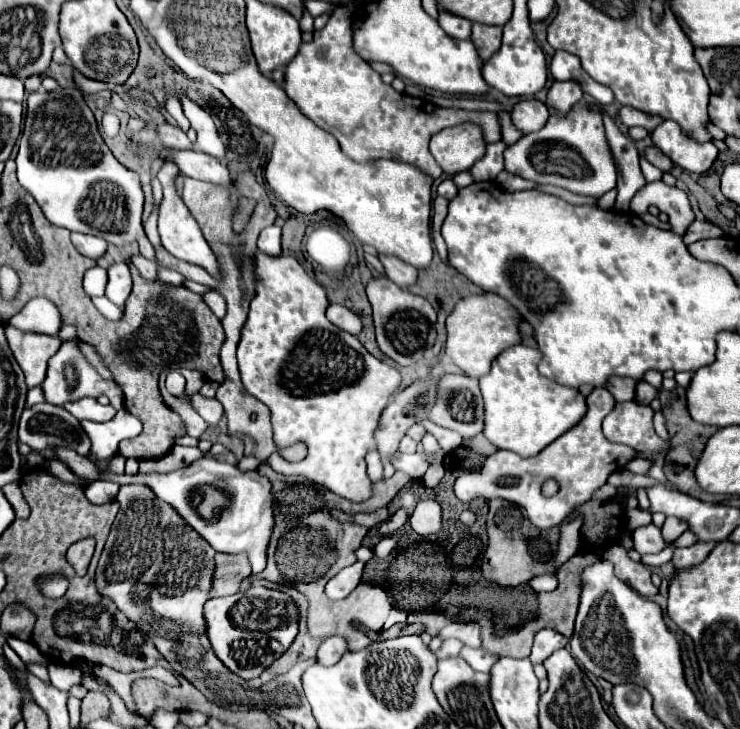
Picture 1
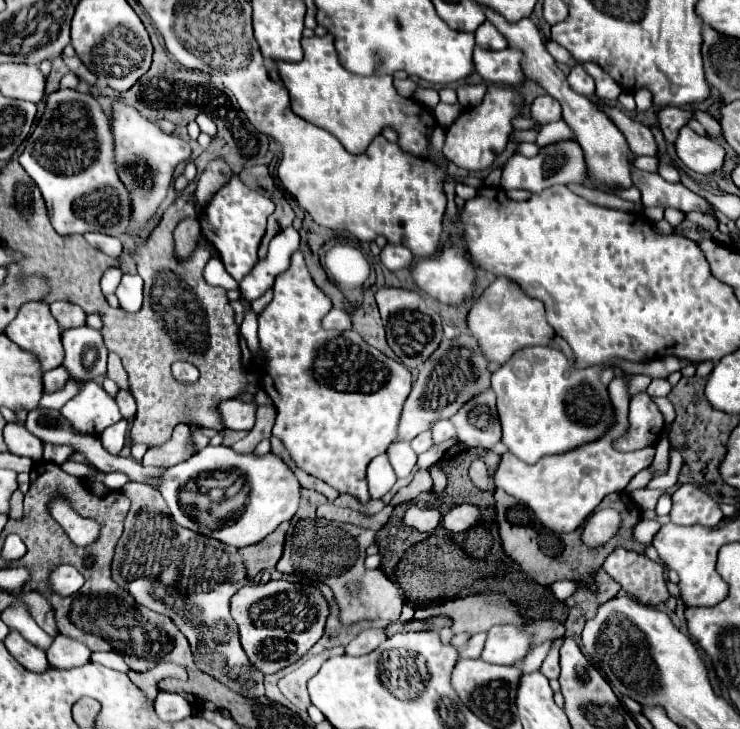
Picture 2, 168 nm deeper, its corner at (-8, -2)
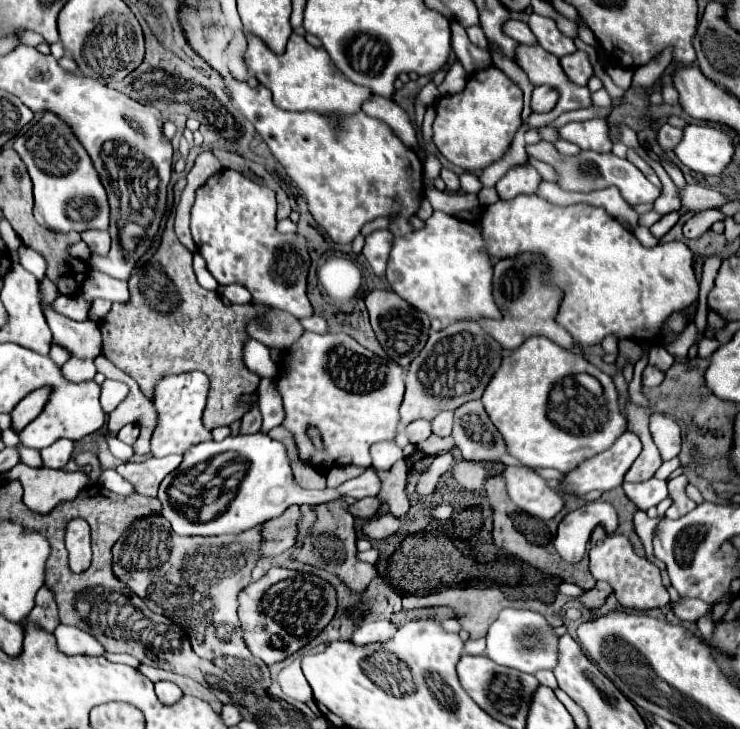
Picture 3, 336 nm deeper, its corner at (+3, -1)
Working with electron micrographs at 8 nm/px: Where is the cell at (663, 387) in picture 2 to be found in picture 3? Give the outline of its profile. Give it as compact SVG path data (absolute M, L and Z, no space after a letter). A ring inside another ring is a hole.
M654 367L644 369L644 375L642 375L644 387L658 387L662 381L664 381L664 373L660 369L654 369Z

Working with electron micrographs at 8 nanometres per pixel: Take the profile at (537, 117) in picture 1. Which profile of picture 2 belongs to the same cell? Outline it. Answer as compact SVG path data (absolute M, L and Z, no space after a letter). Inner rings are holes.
M539 96L531 106L531 114L539 124L549 124L561 120L561 106L553 96Z

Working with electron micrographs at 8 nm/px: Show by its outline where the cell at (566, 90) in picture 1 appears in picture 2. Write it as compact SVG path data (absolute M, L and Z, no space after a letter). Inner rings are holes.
M579 64L575 68L571 68L569 76L567 76L571 88L581 94L581 96L591 96L595 92L595 84L593 84L593 78L585 72L585 68Z

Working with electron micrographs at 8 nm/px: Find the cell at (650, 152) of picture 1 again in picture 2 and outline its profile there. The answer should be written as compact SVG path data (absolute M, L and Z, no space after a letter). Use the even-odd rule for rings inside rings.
M591 94L589 98L595 100L595 104L599 104L599 106L603 108L603 112L607 112L607 116L611 116L611 118L615 120L615 126L621 128L623 136L627 136L627 144L629 144L631 152L643 154L643 156L659 156L657 144L655 144L655 140L653 140L653 134L651 134L651 130L649 130L645 124L631 120L621 108L603 104L603 102L597 98L597 94Z

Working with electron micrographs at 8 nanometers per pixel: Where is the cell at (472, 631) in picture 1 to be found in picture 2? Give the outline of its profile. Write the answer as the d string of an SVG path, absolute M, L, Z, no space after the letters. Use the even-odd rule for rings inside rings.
M511 624L495 626L489 630L481 658L491 664L513 666L531 652L531 646L533 634L527 632L525 628L517 628Z

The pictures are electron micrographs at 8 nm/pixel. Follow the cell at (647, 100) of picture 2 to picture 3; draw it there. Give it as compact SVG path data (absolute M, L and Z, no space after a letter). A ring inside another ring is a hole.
M672 47L666 48L658 57L654 57L648 65L642 65L634 71L632 89L648 89L670 63L672 63Z

